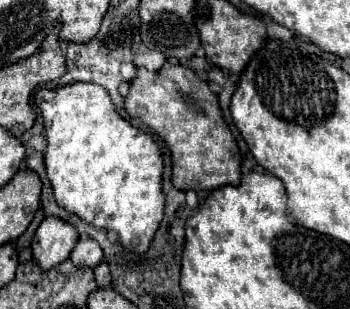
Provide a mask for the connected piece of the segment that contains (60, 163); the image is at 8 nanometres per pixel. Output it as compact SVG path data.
M92 82L68 84L56 90L40 90L34 104L44 118L44 168L52 184L58 206L78 216L86 226L116 232L128 252L144 254L160 226L164 214L162 194L162 152L150 134L140 132L128 120L120 118L110 102L108 92Z

